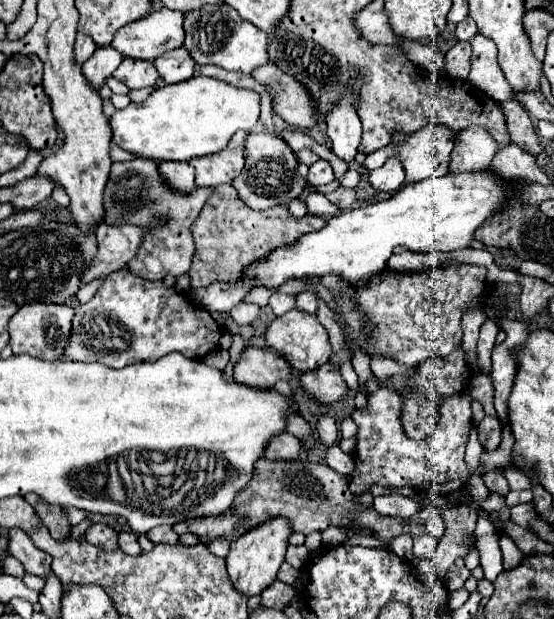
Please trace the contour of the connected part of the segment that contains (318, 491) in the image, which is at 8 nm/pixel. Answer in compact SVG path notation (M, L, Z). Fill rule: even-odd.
M260 459L256 463L254 479L252 483L240 491L240 495L234 499L232 509L220 517L208 517L208 519L190 519L188 523L174 525L174 531L178 535L182 533L194 533L202 539L202 543L208 543L214 537L228 537L230 541L238 539L242 533L250 531L252 527L264 523L272 517L288 517L292 521L292 529L296 533L312 533L312 531L324 531L330 525L348 525L350 521L358 521L362 527L370 527L376 531L376 535L390 543L392 537L400 533L410 533L412 537L418 533L426 533L426 527L420 525L404 525L404 519L400 517L382 517L374 509L358 513L352 503L352 493L348 489L348 481L344 475L332 471L328 465L322 463L272 463L268 459Z

